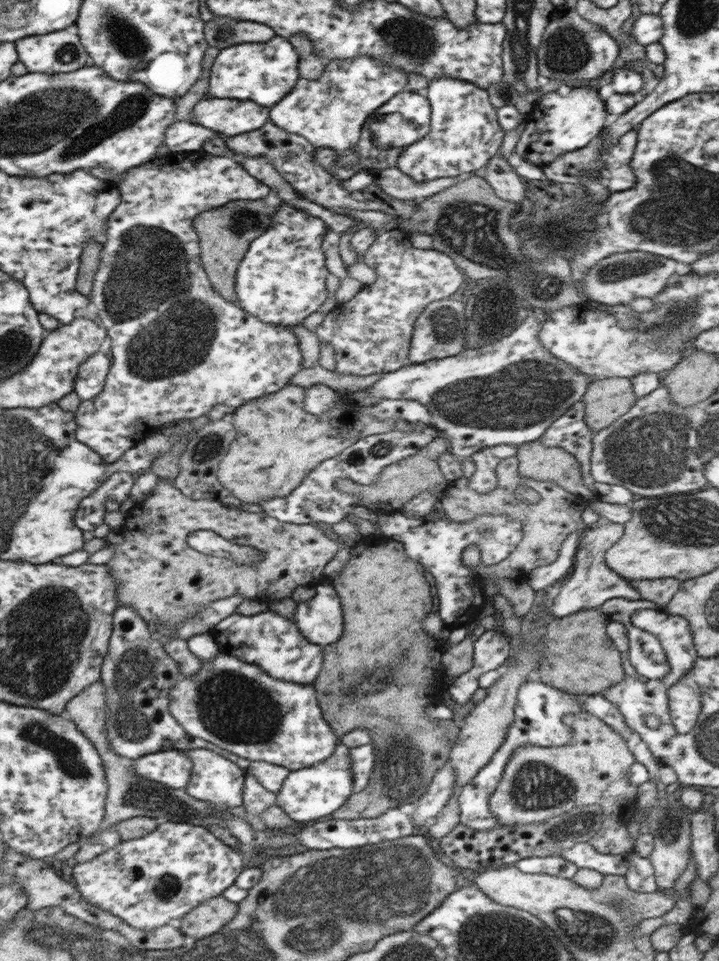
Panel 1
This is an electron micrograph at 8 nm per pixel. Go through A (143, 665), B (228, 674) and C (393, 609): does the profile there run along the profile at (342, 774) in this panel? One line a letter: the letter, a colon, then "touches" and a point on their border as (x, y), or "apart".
A: touches (282, 781)
B: touches (315, 762)
C: touches (341, 804)

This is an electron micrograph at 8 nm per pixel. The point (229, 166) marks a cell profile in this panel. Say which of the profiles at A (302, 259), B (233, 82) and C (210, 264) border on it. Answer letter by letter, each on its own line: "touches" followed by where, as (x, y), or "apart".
A: touches (259, 319)
B: apart
C: touches (198, 246)

